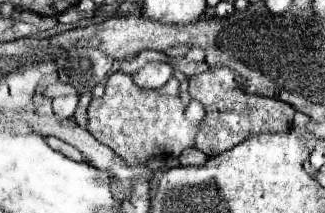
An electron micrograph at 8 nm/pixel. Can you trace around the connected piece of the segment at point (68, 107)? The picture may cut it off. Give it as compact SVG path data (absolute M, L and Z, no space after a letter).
M78 96L57 97L52 100L52 107L55 114L69 118L74 115L78 105Z

